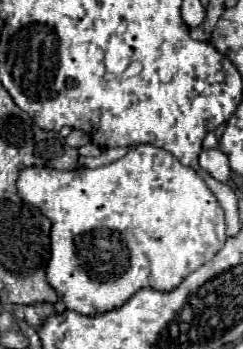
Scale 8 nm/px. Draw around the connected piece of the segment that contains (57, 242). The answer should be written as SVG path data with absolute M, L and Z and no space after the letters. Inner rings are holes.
M139 144L135 148L131 148L121 160L89 170L89 168L77 168L77 170L55 170L55 168L23 168L17 180L17 190L19 196L27 202L37 206L49 220L51 220L51 256L49 256L49 264L47 264L47 280L49 284L57 290L57 294L63 298L65 306L69 310L75 310L79 314L87 314L93 316L95 312L107 312L113 308L123 306L137 290L141 288L153 288L159 292L169 292L173 288L177 288L191 272L195 272L199 266L203 266L205 262L209 262L225 244L227 236L225 236L225 212L219 204L219 200L215 198L215 194L209 190L209 186L205 184L205 180L197 174L195 168L181 164L171 152L151 146L151 144Z

